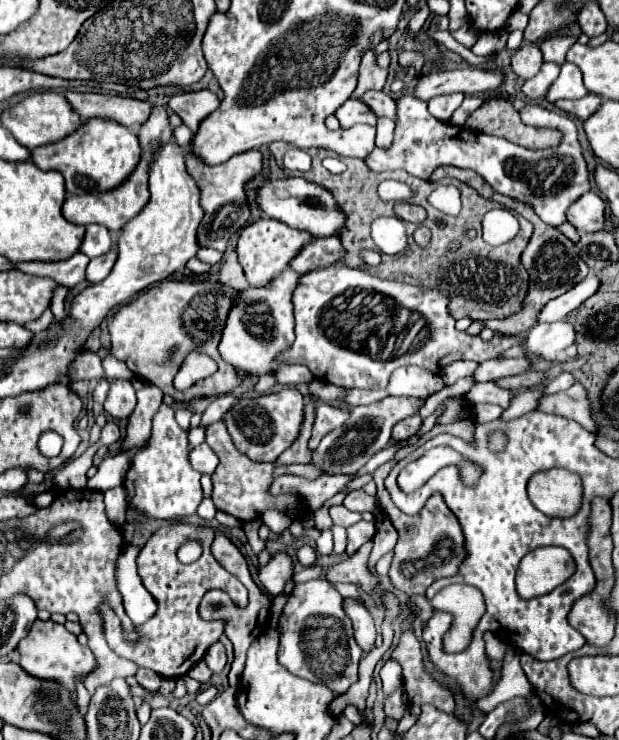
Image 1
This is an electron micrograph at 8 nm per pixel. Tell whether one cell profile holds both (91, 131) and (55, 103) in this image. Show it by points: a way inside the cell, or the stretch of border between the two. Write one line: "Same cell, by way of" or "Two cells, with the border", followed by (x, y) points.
Two cells, with the border (33, 151), (42, 146), (50, 146), (50, 144), (62, 142), (63, 139), (70, 137), (75, 131), (78, 131), (86, 123), (86, 120)

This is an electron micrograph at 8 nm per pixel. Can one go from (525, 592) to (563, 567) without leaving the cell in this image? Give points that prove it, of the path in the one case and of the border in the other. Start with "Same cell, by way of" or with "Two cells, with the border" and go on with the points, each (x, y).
Same cell, by way of (551, 564)

